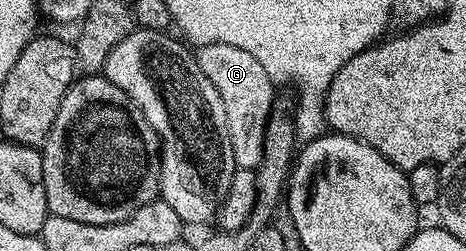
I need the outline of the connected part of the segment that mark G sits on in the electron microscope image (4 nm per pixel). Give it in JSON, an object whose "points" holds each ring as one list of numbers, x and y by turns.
{"points":[[208,44,193,51,200,72,212,80,212,88,224,104,224,116,228,120,228,136,232,144,234,165,239,170,254,170,260,164,264,152,264,134,270,123,276,87,273,78,264,72,256,56,244,52,244,48,232,48,232,44]]}

